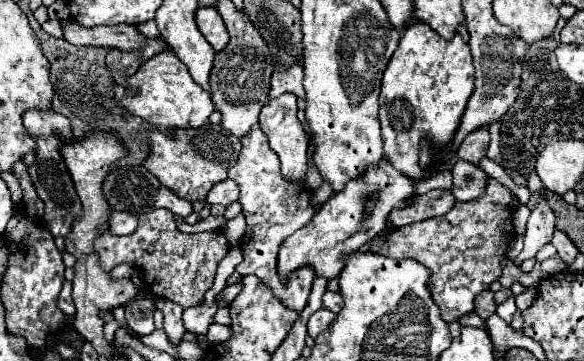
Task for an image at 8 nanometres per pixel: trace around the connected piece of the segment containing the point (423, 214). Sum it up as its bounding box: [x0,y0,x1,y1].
[389,189,455,227]

